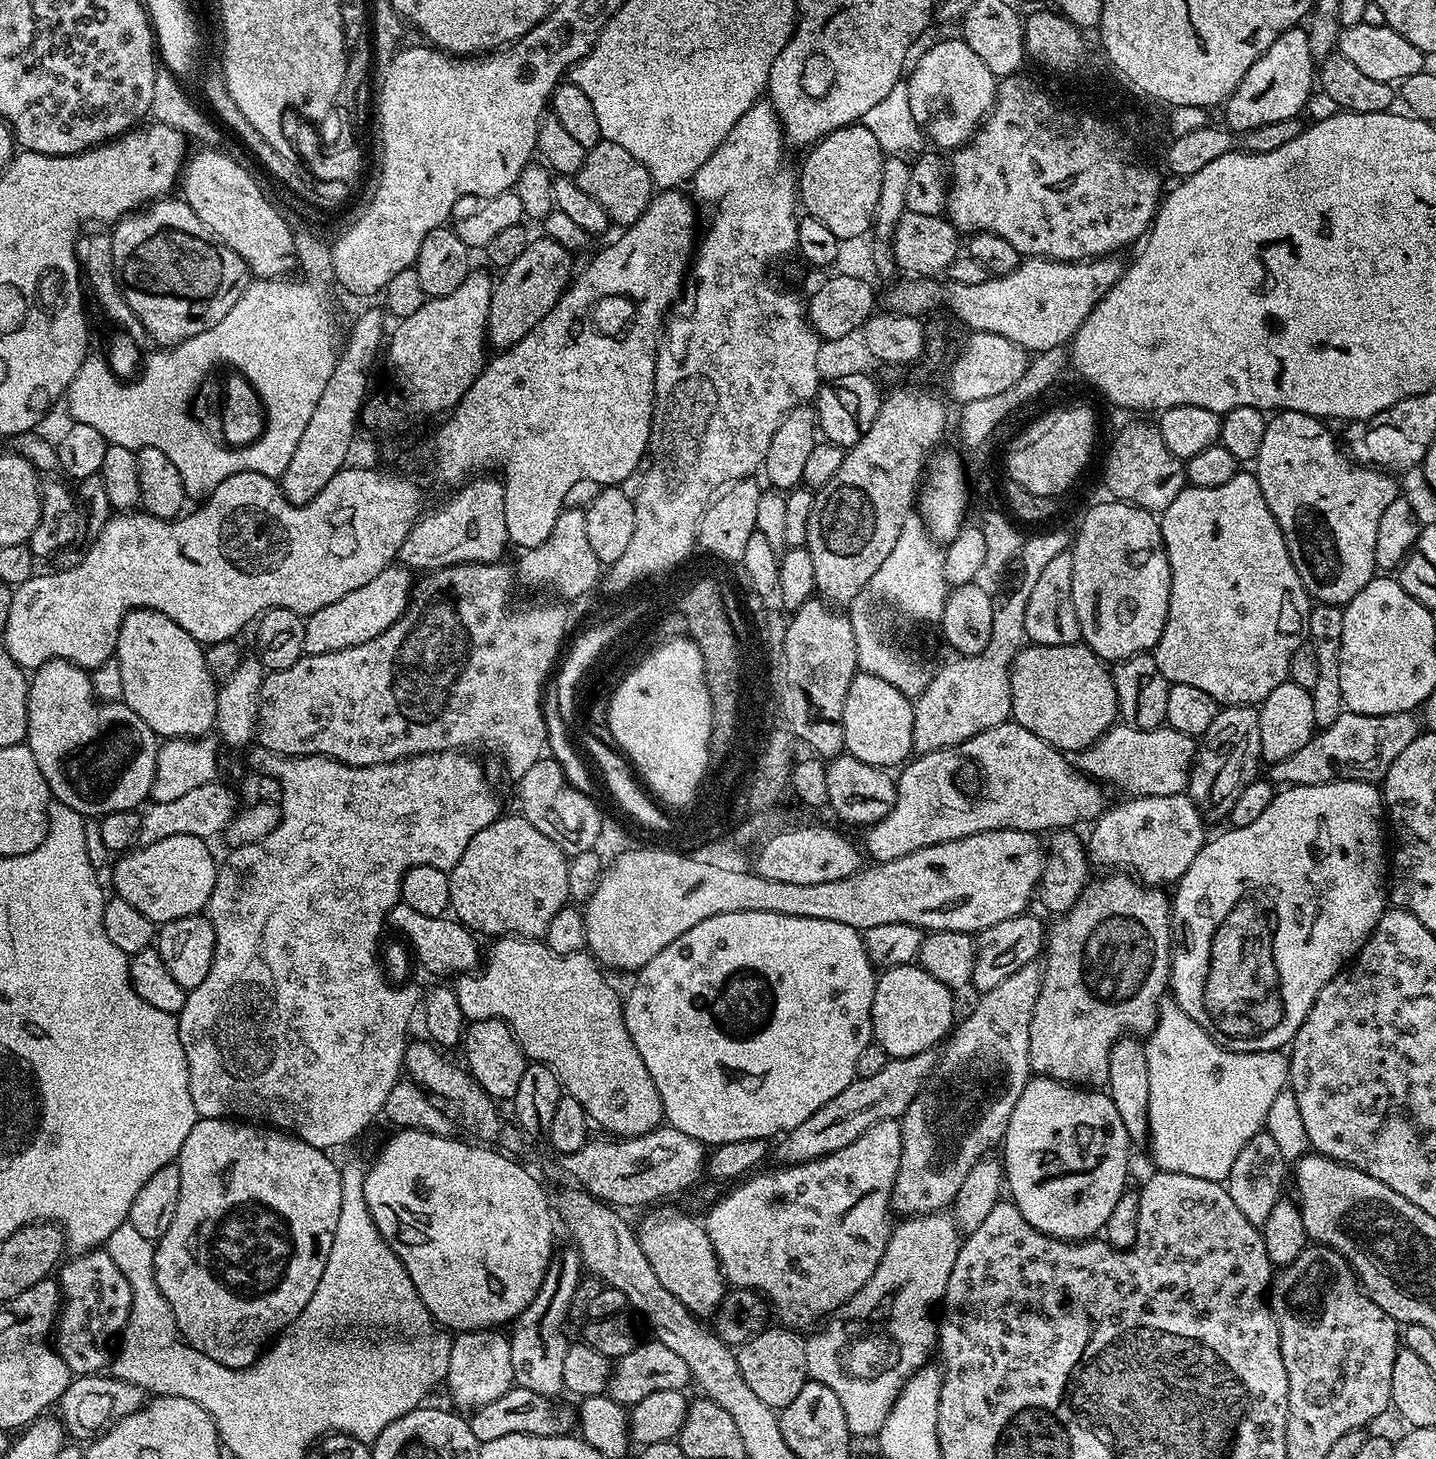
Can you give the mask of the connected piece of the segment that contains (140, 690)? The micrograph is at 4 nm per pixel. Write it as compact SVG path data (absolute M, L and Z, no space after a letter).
M149 608L128 612L118 630L114 659L122 672L123 704L157 737L204 738L213 731L218 684L206 666L204 648L178 622Z

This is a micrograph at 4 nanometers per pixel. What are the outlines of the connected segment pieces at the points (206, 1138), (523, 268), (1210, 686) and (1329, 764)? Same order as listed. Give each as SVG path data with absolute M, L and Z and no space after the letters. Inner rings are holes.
M231 1118L197 1119L186 1142L182 1142L178 1157L180 1201L174 1210L174 1222L170 1222L170 1230L166 1230L161 1240L155 1241L154 1274L158 1290L162 1290L166 1302L170 1302L170 1310L174 1310L181 1337L193 1348L206 1354L206 1358L214 1358L214 1362L222 1362L222 1366L227 1368L250 1368L260 1353L265 1351L266 1345L275 1341L285 1328L289 1328L294 1318L306 1310L306 1302L314 1298L314 1290L318 1290L318 1278L322 1278L322 1270L326 1270L326 1258L330 1258L334 1229L338 1227L338 1214L342 1211L341 1165L335 1164L328 1156L331 1155L325 1149L310 1146L310 1142L299 1140L287 1132L271 1126L257 1126L252 1122L237 1122Z
M547 234L541 235L541 240L529 239L522 255L510 262L510 266L499 273L492 290L490 314L488 315L488 342L493 349L503 350L513 348L558 302L564 289L568 287L574 276L572 268L573 253L562 246L557 240L552 240Z
M1237 471L1230 482L1222 486L1210 486L1209 488L1194 488L1185 486L1166 506L1166 510L1159 513L1160 529L1162 530L1162 542L1170 562L1170 610L1166 618L1166 626L1162 630L1162 638L1156 643L1154 655L1158 662L1158 670L1167 678L1169 684L1181 684L1182 686L1195 686L1210 694L1210 698L1216 700L1217 705L1231 706L1233 704L1246 704L1259 706L1274 690L1274 686L1283 684L1288 679L1290 670L1290 658L1294 658L1294 650L1305 643L1308 634L1308 619L1310 610L1314 606L1308 592L1302 586L1302 578L1298 578L1298 570L1294 570L1290 554L1286 550L1286 542L1274 514L1270 514L1270 506L1266 498L1262 498L1262 486L1258 486L1255 475L1251 471Z
M1346 710L1333 724L1319 729L1298 754L1271 765L1267 779L1276 786L1318 786L1332 780L1361 780L1367 784L1383 781L1390 765L1420 734L1419 721L1414 717L1411 713L1371 716Z

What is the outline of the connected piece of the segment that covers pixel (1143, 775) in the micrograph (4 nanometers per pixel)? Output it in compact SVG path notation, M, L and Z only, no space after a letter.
M1113 726L1106 735L1098 738L1098 742L1079 753L1074 764L1084 775L1105 785L1113 784L1129 797L1169 796L1187 789L1188 773L1192 771L1197 747L1193 737L1167 726L1150 730Z

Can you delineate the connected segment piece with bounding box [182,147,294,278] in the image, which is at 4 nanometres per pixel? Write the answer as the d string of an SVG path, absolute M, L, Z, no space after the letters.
M201 147L198 152L187 157L182 169L182 198L214 230L214 234L223 244L230 246L234 254L242 258L242 262L248 267L249 273L256 278L276 278L288 268L288 259L293 259L292 230L293 225L284 221L284 216L264 197L262 189L256 185L256 180L235 160L227 156L228 152L214 148Z

